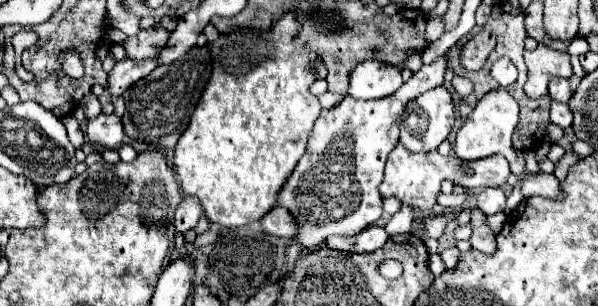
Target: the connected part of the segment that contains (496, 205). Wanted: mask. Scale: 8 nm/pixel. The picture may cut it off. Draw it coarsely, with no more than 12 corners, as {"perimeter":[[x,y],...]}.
{"perimeter":[[484,188],[476,206],[486,214],[498,214],[506,206],[502,188]]}

